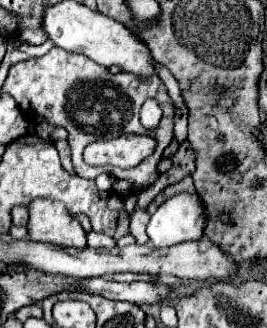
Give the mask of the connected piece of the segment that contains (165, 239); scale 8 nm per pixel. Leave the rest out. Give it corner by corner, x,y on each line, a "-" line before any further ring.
176,194
166,200
150,218
146,234
154,248
170,248
178,242
204,236
206,212
196,194

